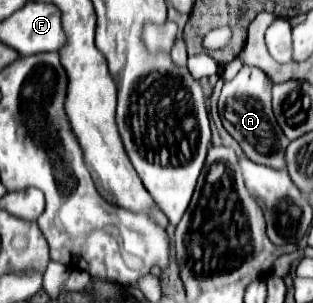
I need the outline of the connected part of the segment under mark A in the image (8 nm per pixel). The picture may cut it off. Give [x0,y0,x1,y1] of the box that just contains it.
[218,66,290,170]

